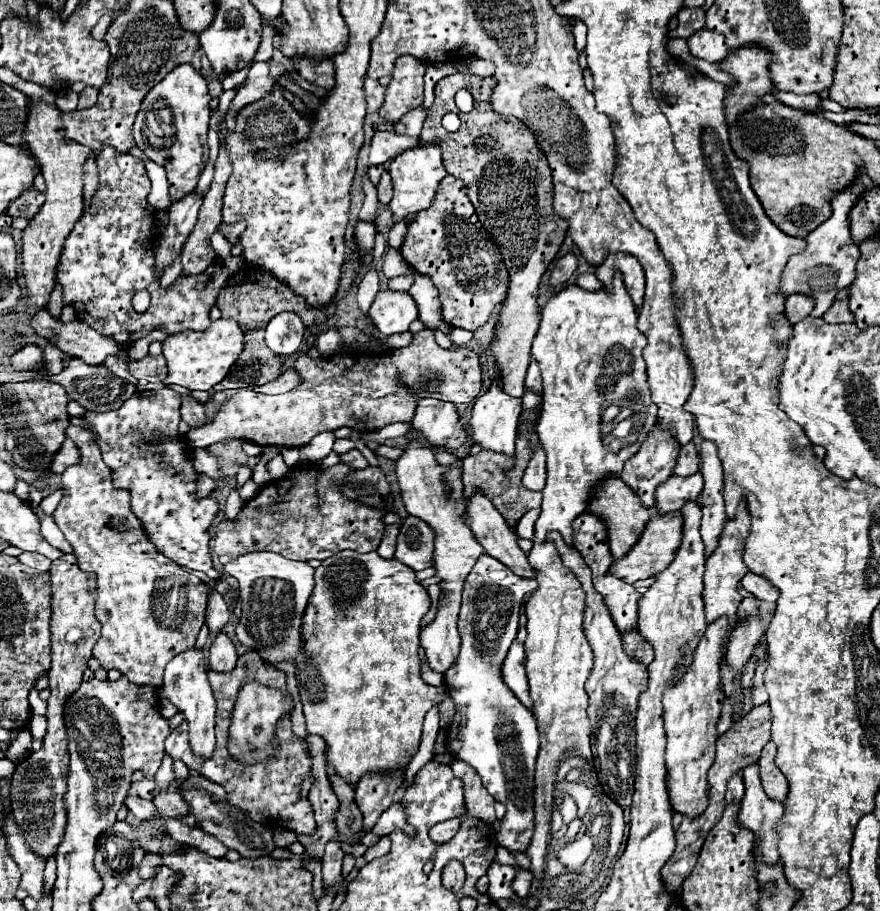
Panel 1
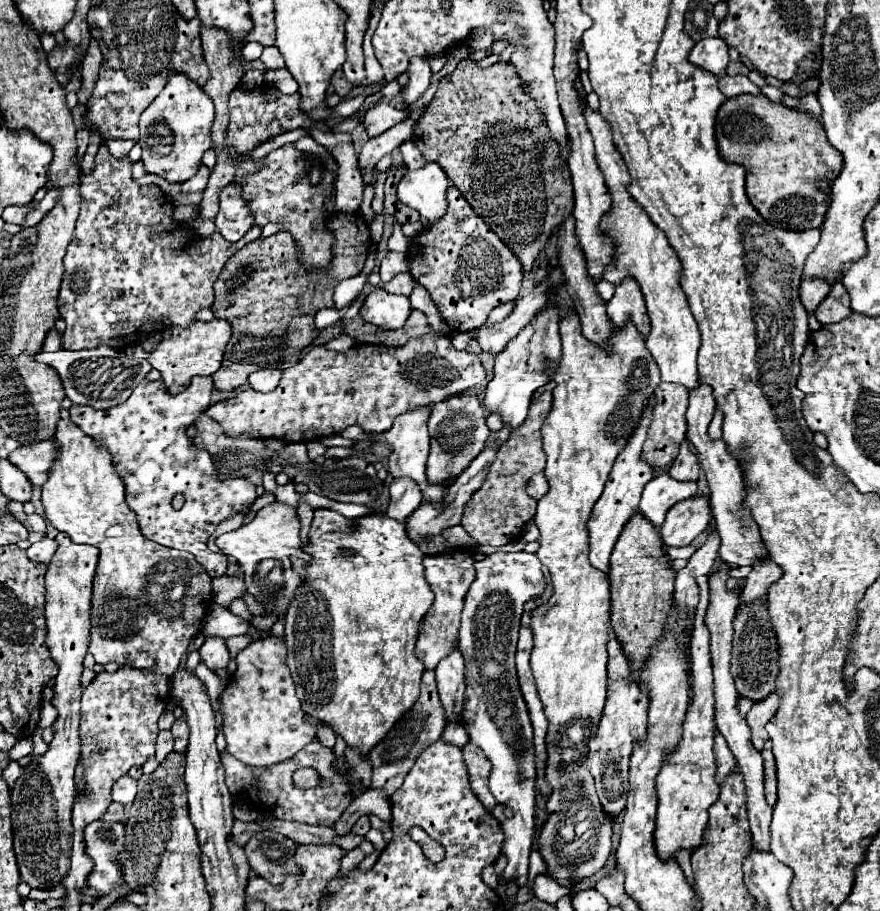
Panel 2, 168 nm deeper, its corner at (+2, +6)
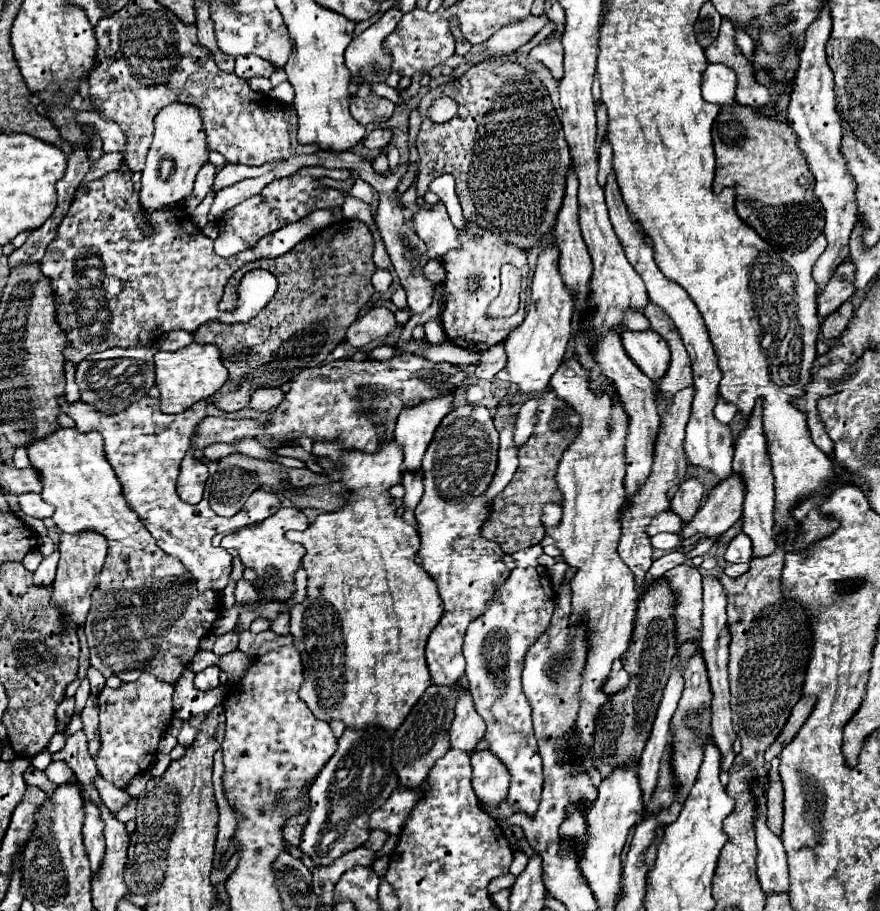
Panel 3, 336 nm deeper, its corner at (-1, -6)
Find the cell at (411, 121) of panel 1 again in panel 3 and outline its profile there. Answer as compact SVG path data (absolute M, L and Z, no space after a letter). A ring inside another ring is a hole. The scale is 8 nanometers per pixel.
M376 129L376 131L370 131L362 143L368 149L382 149L390 143L390 139L392 139L392 133L388 129Z

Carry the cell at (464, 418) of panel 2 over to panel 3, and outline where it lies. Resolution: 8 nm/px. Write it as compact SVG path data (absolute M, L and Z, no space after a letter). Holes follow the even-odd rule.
M466 405L452 409L436 429L436 435L422 459L422 473L424 473L424 495L420 503L416 505L414 517L418 521L420 531L420 549L418 555L422 557L424 571L436 581L440 597L444 601L444 615L440 623L430 633L428 645L426 645L426 661L432 675L434 685L452 685L458 683L464 675L464 655L462 655L462 643L464 633L468 629L468 623L472 619L478 619L486 605L496 597L498 583L508 579L510 569L504 565L502 557L506 555L496 541L484 539L480 535L482 525L492 513L492 501L484 501L482 495L488 489L488 483L492 481L492 475L496 473L496 459L498 459L498 431L494 427L492 415L482 405Z

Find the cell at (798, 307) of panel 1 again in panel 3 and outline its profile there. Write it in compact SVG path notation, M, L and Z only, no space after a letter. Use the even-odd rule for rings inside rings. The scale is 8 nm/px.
M844 261L832 275L828 287L818 295L818 317L824 319L828 313L834 313L844 301L854 295L854 267L852 261Z

